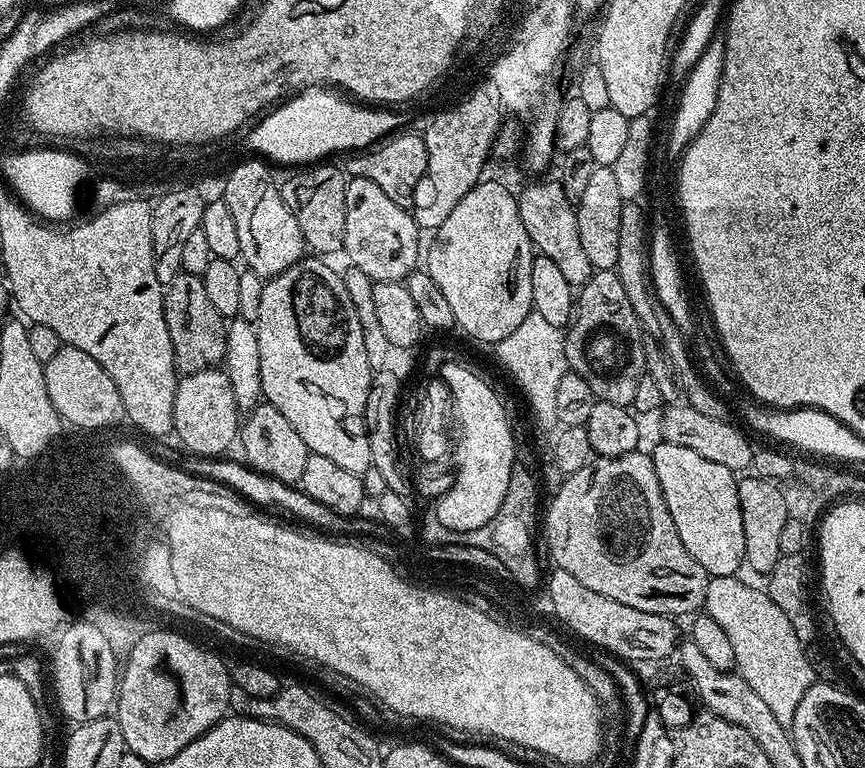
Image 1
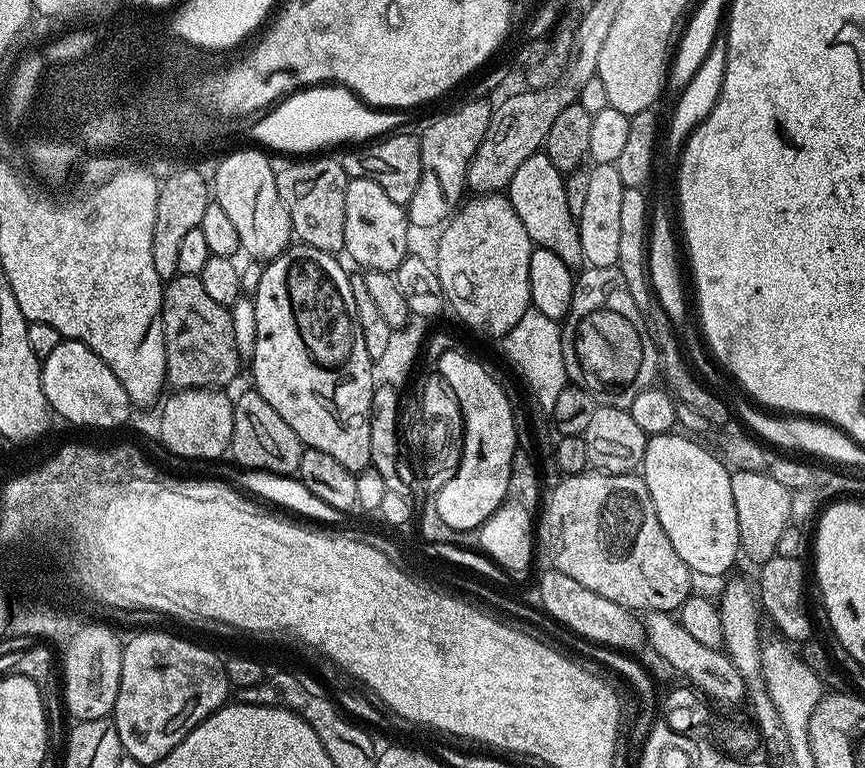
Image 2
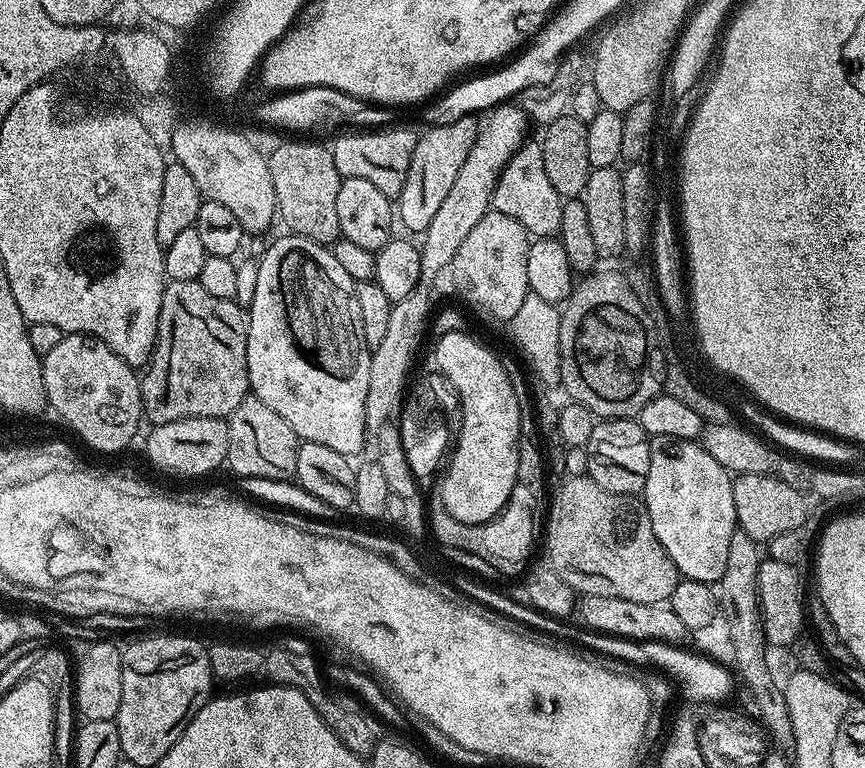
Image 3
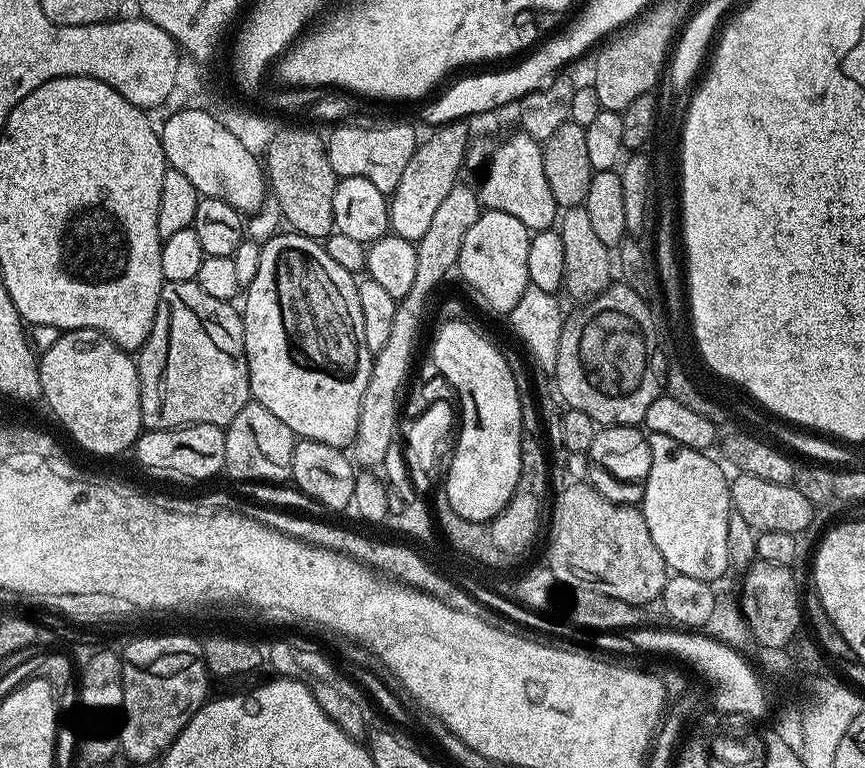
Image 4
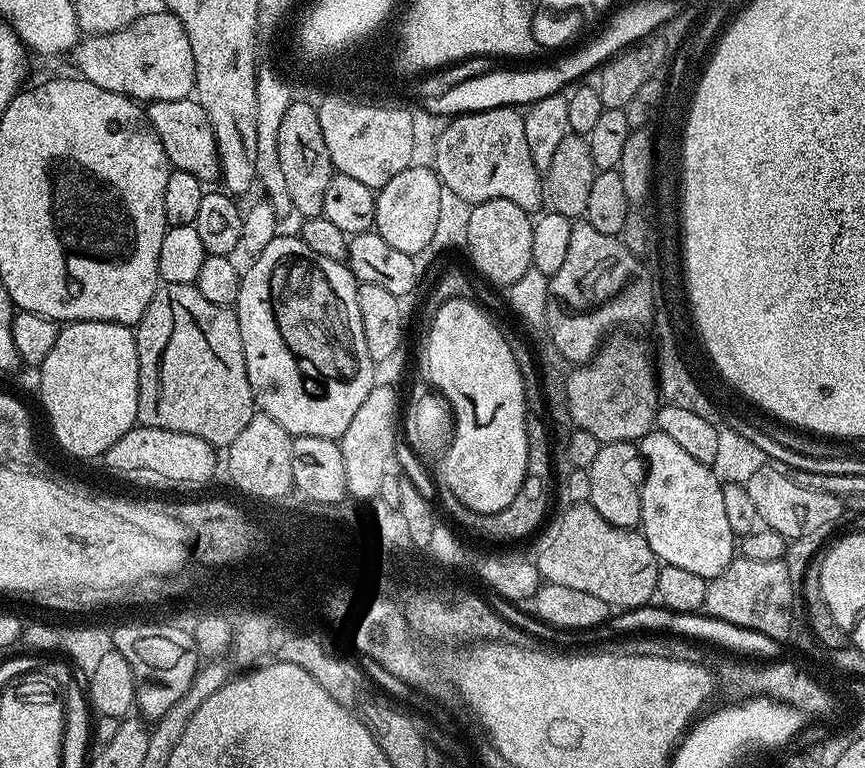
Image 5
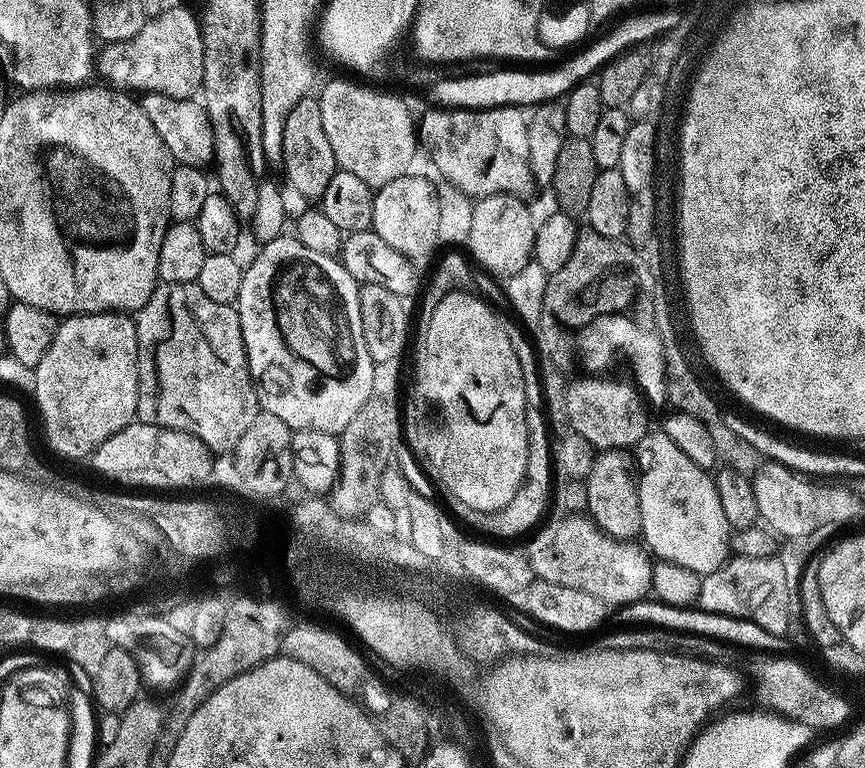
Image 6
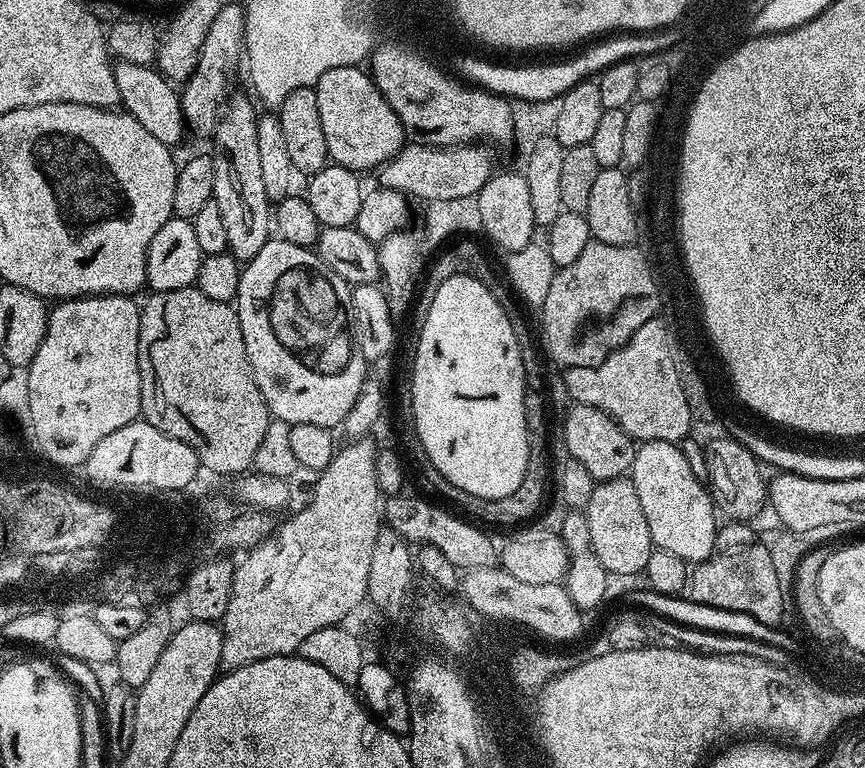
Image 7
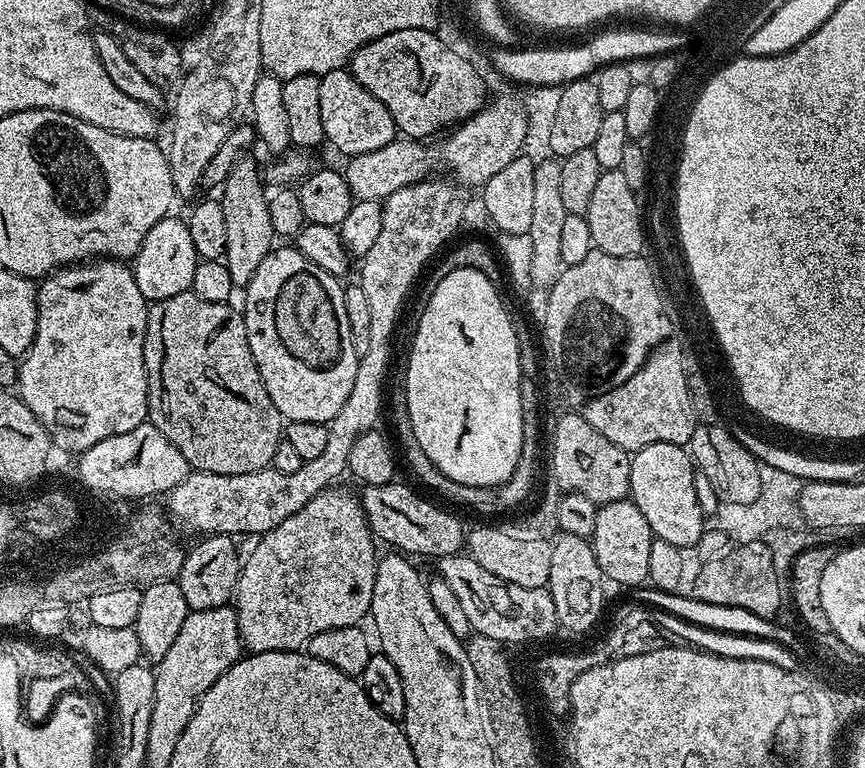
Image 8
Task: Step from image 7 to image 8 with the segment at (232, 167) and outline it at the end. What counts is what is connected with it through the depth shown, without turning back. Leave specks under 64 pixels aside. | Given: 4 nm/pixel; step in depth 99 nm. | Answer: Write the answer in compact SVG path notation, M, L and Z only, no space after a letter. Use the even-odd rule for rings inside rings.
M247 159L236 161L218 196L222 214L226 217L226 250L223 262L230 270L230 278L236 286L247 286L250 278L254 278L254 270L258 270L262 258L266 258L266 254L274 247L274 233L268 210L269 193L264 192L266 184L258 164L256 168L255 162Z

